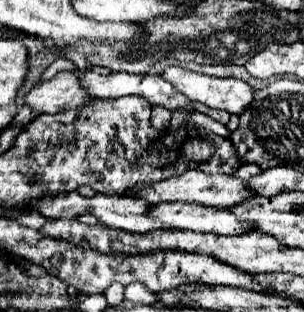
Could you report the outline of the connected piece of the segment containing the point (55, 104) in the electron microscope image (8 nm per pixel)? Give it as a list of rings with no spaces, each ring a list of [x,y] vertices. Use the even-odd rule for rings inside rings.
[[[60,71],[54,79],[32,87],[24,101],[38,113],[58,113],[74,107],[86,107],[90,99],[92,97],[82,91],[76,73]]]

